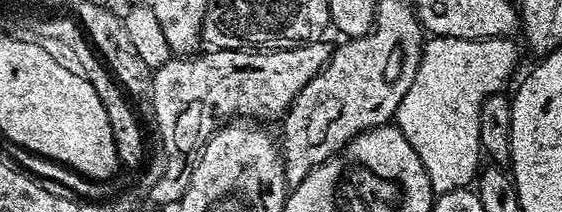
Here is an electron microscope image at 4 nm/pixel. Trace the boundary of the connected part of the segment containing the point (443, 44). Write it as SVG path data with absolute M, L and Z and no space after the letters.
M437 36L428 39L423 46L423 57L417 66L417 74L413 78L413 86L409 86L409 94L401 98L401 106L397 106L394 123L405 134L409 146L417 150L417 158L421 158L421 166L425 166L425 174L429 176L431 191L435 194L452 192L458 188L466 188L476 179L480 171L479 156L479 111L485 98L502 93L519 60L519 52L515 49L514 39L498 36L492 40L466 40L465 38L445 38Z

